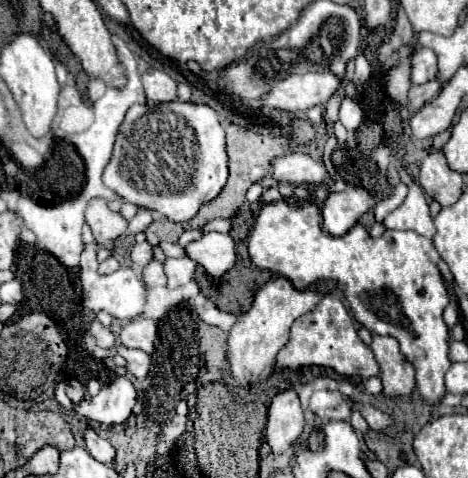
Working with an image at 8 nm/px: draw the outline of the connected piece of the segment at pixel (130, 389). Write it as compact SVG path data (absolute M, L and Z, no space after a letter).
M119 376L111 384L103 386L97 396L85 396L81 402L71 402L71 398L65 394L65 384L59 382L55 398L69 412L113 426L123 424L131 416L131 410L137 402L137 390L125 376Z

